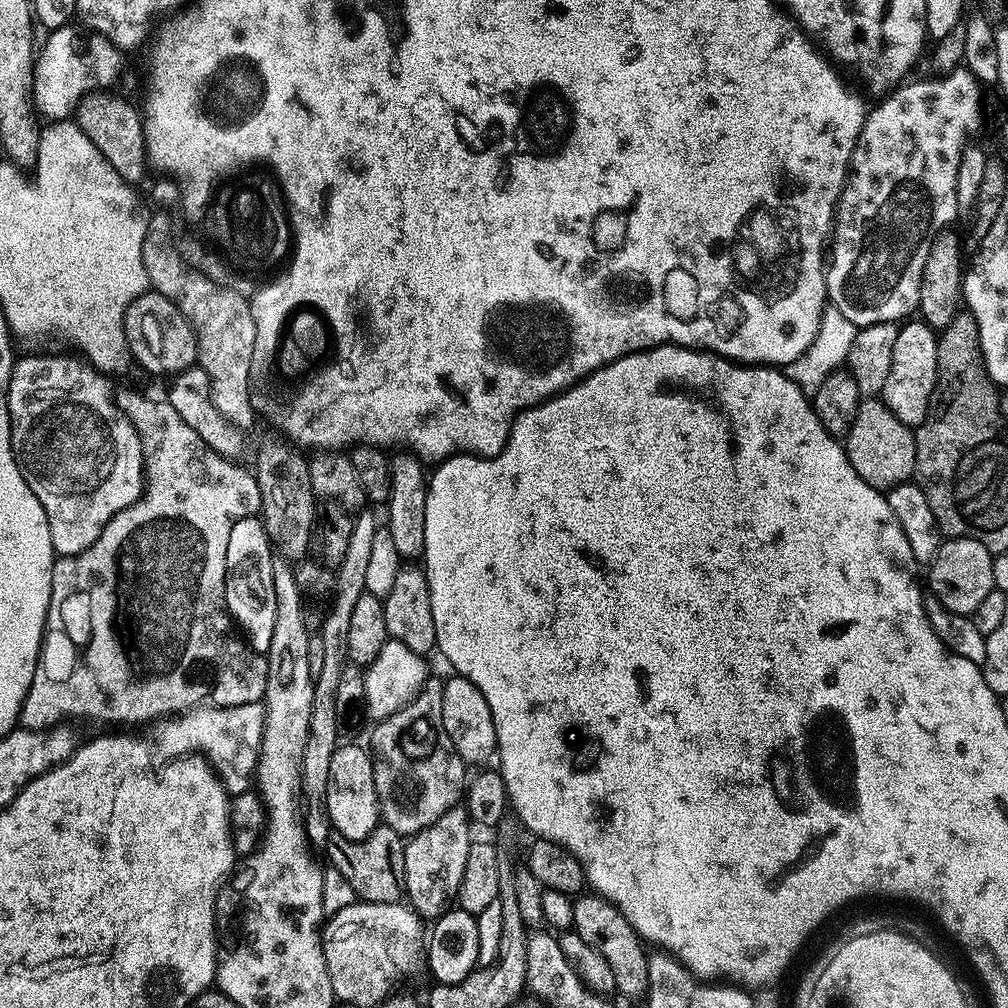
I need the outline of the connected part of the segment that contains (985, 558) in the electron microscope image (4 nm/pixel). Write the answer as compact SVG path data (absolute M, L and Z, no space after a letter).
M954 536L945 539L941 543L938 554L932 559L928 572L928 584L931 595L937 596L940 601L947 606L954 614L962 614L963 616L971 616L974 610L978 610L982 598L986 598L986 594L992 592L994 582L994 570L992 569L993 553L988 552L988 548L984 545L983 539L974 536Z

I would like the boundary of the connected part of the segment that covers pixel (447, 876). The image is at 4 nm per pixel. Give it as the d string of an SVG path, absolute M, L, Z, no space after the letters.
M457 806L446 810L446 814L442 814L438 822L426 826L426 830L407 837L404 846L404 896L411 908L422 918L442 915L455 901L458 886L462 886L462 873L466 871L466 854L470 854L470 846L474 839L472 831L474 828L468 819L467 807Z

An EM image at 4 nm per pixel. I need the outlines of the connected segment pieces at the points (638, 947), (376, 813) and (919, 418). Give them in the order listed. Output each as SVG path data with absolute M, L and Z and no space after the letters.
M581 894L573 899L572 905L574 906L574 931L578 934L578 938L582 938L582 942L594 946L594 950L598 950L598 954L602 954L602 958L610 962L616 992L624 996L643 997L648 991L650 952L641 933L636 932L619 908L605 900L603 896Z
M340 742L331 755L328 793L325 798L328 821L335 835L361 840L381 823L378 790L374 786L372 754L360 744Z
M919 318L901 323L899 329L900 333L894 342L894 362L890 362L890 378L886 378L882 399L894 418L898 418L898 422L906 422L909 428L915 430L927 418L928 409L934 403L938 374L938 336L932 327Z

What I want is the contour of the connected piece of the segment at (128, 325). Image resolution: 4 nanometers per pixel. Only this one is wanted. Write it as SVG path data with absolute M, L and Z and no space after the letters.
M149 290L130 302L124 314L124 333L131 359L156 376L185 372L197 363L196 335L190 322L160 292Z

